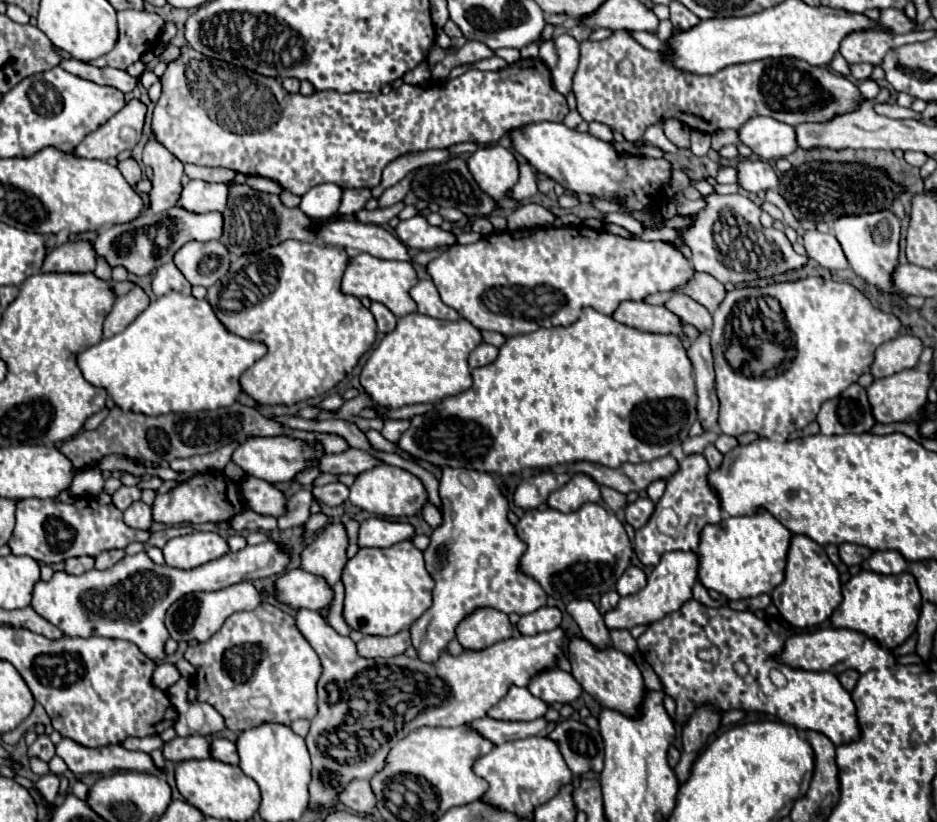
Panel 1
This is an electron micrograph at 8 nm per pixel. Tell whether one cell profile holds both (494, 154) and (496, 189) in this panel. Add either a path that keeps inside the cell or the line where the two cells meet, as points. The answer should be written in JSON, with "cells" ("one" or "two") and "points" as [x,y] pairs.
{"cells":"one","points":[[491,172]]}

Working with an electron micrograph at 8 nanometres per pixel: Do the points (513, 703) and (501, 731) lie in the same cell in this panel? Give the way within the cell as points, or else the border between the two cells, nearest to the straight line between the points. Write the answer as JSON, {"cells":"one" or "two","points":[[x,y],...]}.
{"cells":"two","points":[[488,715],[490,718],[495,718],[496,720],[520,722],[529,722],[532,720],[536,720],[536,718],[545,717]]}

